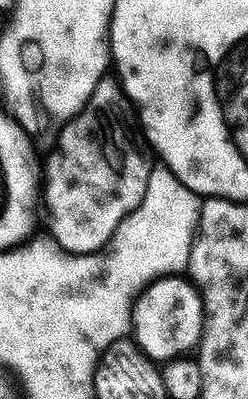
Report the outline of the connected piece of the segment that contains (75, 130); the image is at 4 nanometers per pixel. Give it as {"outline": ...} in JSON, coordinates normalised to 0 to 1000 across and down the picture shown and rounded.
{"outline":[[[419,193],[419,198],[387,213],[375,233],[359,243],[359,253],[310,281],[302,296],[274,298],[250,311],[254,318],[238,328],[238,388],[206,388],[181,398],[181,514],[206,524],[206,579],[226,609],[262,629],[290,629],[298,639],[351,639],[367,629],[407,629],[431,617],[431,607],[448,599],[448,586],[464,581],[464,569],[520,534],[536,534],[536,524],[552,524],[552,514],[569,514],[569,504],[585,494],[585,474],[601,454],[601,434],[617,416],[613,401],[601,404],[577,391],[577,378],[560,371],[560,358],[544,351],[544,328],[552,338],[552,278],[536,266],[512,236],[496,228],[496,213],[464,193]]]}

